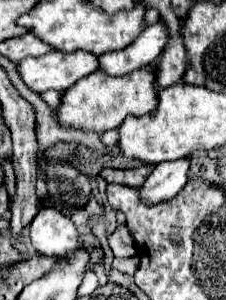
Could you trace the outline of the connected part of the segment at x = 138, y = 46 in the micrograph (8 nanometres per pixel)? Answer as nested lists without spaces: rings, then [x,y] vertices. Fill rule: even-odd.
[[[155,23],[147,29],[143,29],[143,33],[137,37],[137,41],[133,41],[133,45],[127,45],[121,51],[103,53],[99,57],[99,71],[107,73],[111,77],[119,77],[119,75],[137,71],[137,69],[153,63],[159,57],[165,41],[167,41],[165,25]]]

